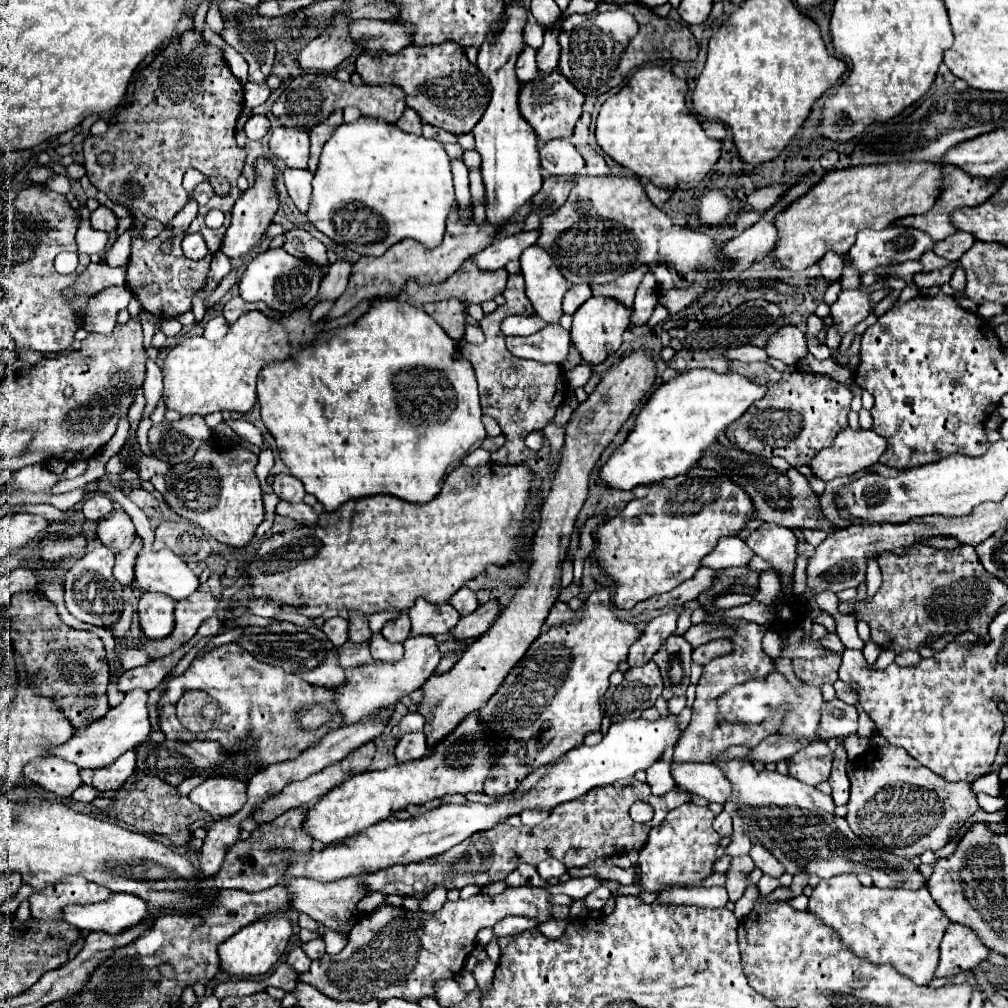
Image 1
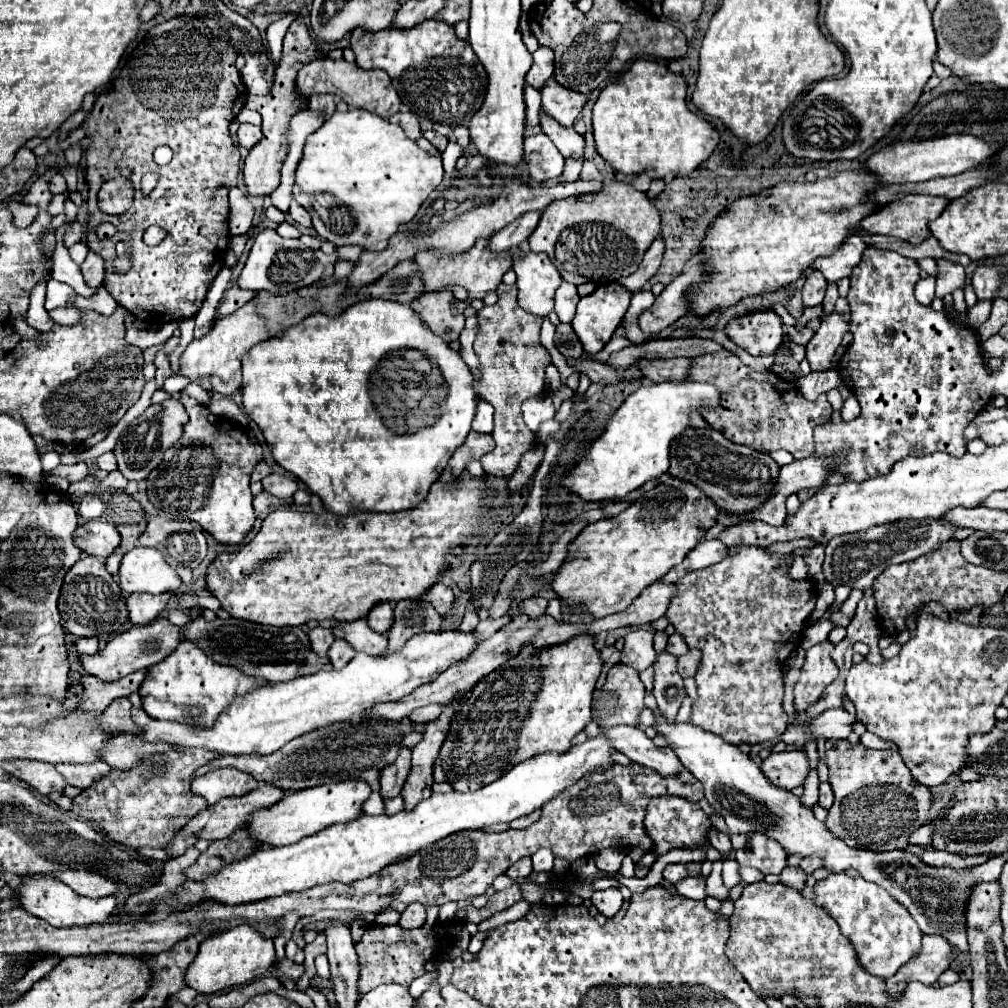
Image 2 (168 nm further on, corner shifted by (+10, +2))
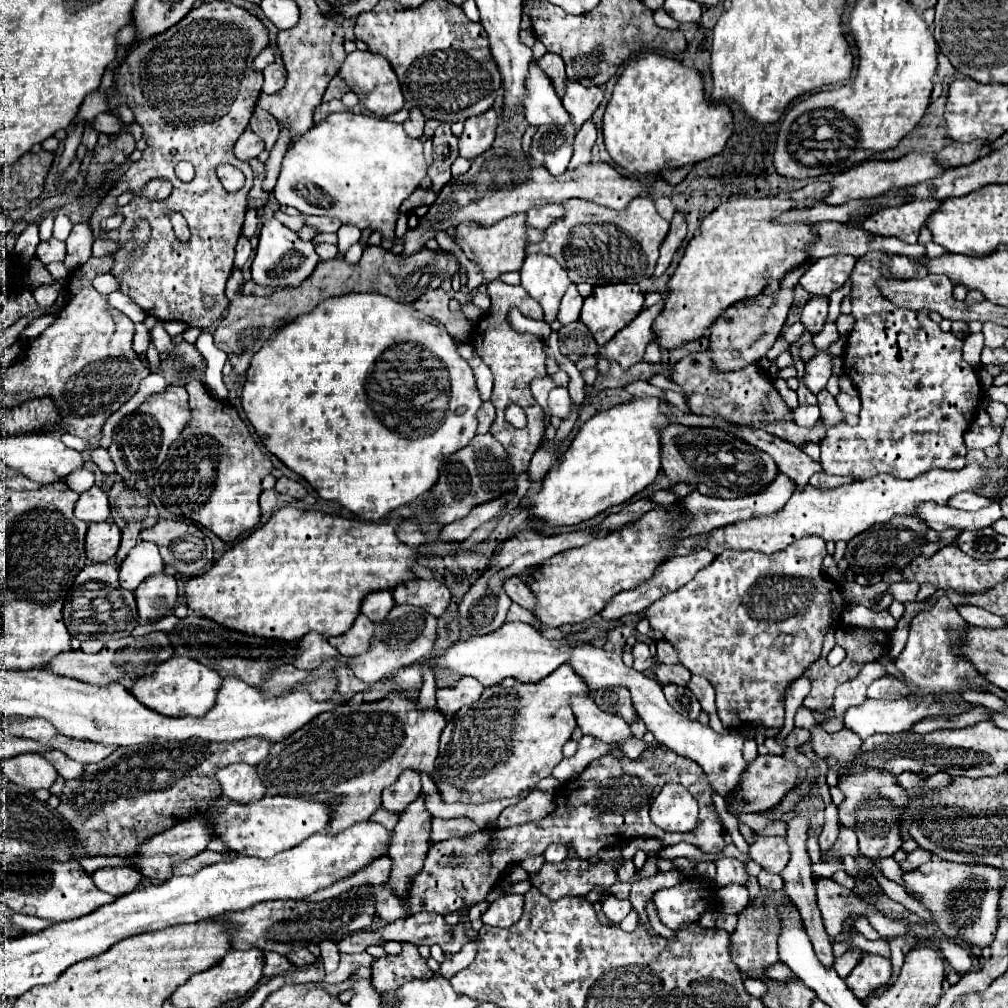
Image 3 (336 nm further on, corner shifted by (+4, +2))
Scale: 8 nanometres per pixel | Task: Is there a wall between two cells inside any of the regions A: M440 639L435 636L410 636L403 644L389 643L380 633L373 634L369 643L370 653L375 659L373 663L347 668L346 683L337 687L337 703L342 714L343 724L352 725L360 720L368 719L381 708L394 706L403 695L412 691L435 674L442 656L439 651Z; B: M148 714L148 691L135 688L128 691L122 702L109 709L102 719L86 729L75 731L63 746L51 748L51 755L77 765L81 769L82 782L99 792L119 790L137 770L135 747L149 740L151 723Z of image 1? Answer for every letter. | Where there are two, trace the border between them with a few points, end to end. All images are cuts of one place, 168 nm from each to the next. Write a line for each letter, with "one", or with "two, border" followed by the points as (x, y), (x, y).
A: two, border (403, 644), (403, 656), (398, 661), (383, 662), (379, 659), (375, 660)
B: two, border (134, 748), (124, 751), (106, 766), (83, 768), (81, 770)

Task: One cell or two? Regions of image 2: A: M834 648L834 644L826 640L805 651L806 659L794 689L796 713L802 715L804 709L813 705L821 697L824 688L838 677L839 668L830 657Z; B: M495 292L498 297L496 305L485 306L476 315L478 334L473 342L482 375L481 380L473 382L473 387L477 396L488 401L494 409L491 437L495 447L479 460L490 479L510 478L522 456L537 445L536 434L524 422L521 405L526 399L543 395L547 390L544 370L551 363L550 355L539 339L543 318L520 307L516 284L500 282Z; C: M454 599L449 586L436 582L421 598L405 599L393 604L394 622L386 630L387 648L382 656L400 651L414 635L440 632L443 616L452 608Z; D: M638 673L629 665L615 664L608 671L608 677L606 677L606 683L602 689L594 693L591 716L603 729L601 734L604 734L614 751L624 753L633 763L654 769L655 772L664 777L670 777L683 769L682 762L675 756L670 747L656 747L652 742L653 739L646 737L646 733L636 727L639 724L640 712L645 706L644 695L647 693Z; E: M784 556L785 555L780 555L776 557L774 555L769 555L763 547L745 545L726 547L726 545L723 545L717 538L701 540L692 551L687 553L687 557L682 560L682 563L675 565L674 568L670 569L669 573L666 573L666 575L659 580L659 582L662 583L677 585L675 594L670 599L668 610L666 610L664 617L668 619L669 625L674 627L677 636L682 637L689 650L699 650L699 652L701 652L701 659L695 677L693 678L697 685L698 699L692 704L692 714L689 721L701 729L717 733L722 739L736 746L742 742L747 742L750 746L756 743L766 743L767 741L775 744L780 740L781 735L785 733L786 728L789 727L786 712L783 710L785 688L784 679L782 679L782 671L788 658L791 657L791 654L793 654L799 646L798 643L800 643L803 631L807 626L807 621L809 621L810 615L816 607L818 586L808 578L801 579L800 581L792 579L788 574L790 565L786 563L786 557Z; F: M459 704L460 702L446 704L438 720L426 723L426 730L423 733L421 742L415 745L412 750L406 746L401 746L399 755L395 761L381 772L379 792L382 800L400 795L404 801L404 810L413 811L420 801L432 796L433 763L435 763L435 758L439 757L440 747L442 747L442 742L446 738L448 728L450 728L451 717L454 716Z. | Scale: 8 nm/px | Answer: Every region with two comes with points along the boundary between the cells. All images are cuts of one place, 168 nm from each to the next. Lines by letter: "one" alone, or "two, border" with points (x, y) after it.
A: one
B: one
C: two, border (420, 600), (425, 600), (442, 616)
D: two, border (635, 726), (616, 724), (603, 730)
E: two, border (728, 547), (726, 555), (719, 561), (704, 568), (691, 570), (675, 583)
F: two, border (411, 750), (410, 769), (400, 794)

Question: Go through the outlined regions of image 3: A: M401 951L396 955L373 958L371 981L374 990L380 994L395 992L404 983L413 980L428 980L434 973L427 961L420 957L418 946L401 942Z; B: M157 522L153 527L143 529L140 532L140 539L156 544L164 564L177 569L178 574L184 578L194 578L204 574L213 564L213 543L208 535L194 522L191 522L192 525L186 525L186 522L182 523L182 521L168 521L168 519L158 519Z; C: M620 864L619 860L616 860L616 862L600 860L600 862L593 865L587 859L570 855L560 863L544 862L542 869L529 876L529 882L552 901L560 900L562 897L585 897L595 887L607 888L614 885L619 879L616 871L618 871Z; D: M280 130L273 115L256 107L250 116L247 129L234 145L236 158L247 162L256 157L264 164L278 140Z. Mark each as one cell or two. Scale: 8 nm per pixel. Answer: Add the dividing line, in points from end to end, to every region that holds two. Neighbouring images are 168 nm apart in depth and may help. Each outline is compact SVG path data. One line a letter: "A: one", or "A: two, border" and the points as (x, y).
A: one
B: one
C: one
D: two, border (247, 128), (254, 131), (263, 141), (264, 147), (257, 157)

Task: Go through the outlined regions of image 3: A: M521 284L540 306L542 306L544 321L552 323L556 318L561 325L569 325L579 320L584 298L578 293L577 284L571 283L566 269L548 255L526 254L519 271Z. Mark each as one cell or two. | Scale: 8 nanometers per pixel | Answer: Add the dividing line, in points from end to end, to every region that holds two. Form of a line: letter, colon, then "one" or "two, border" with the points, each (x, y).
A: two, border (571, 283), (565, 289), (560, 299), (556, 313), (557, 317)

